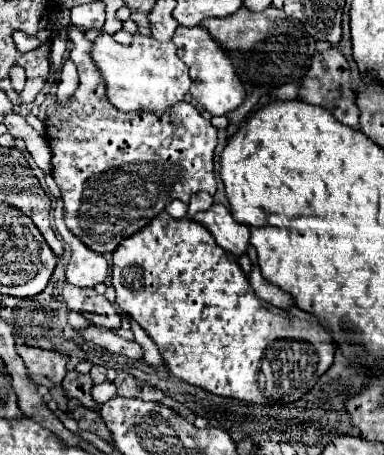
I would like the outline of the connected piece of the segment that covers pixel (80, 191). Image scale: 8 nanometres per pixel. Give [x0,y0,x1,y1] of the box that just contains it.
[46,27,218,253]

